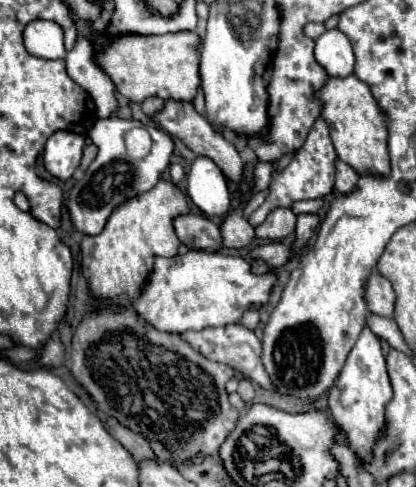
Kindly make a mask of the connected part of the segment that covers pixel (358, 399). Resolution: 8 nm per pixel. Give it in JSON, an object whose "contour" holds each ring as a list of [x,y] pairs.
{"contour":[[[364,327],[338,375],[338,381],[332,385],[328,393],[328,407],[334,421],[346,433],[352,451],[356,451],[362,459],[370,457],[370,449],[376,443],[380,429],[384,427],[384,405],[390,399],[392,399],[392,385],[386,373],[382,343],[378,335],[370,331],[370,327]]]}

